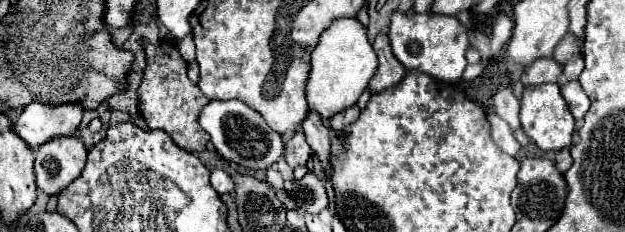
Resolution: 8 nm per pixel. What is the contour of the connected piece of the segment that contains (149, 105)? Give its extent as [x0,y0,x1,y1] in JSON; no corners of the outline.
[137,39,209,153]

